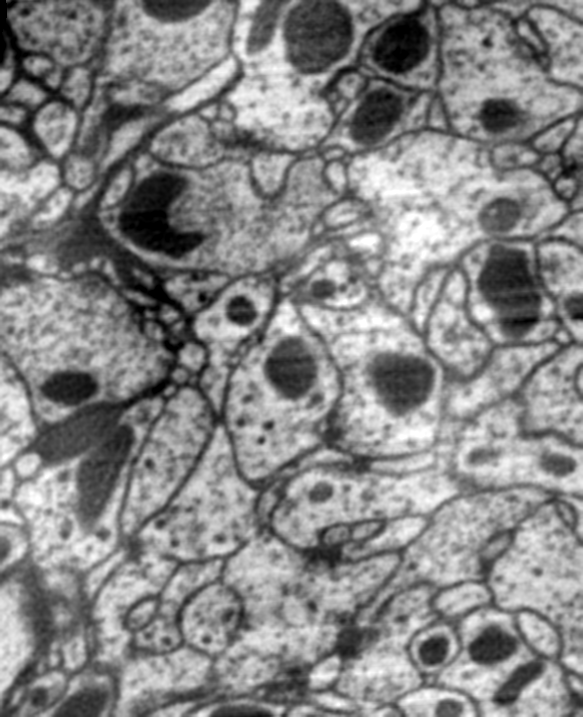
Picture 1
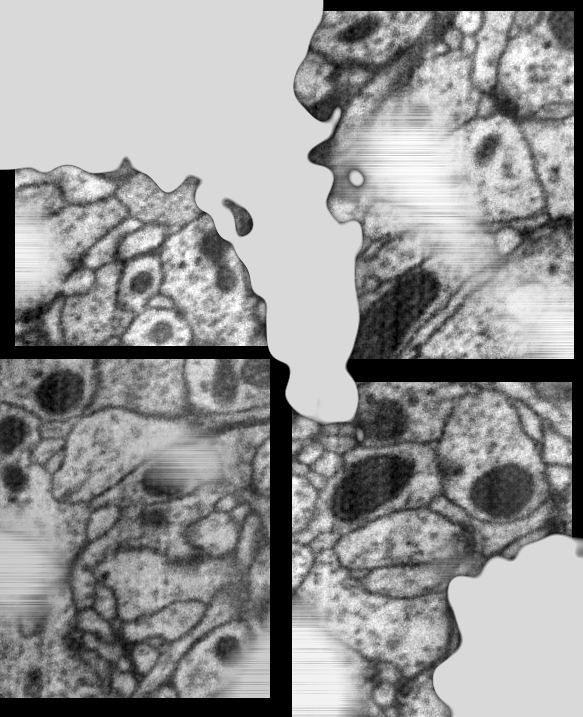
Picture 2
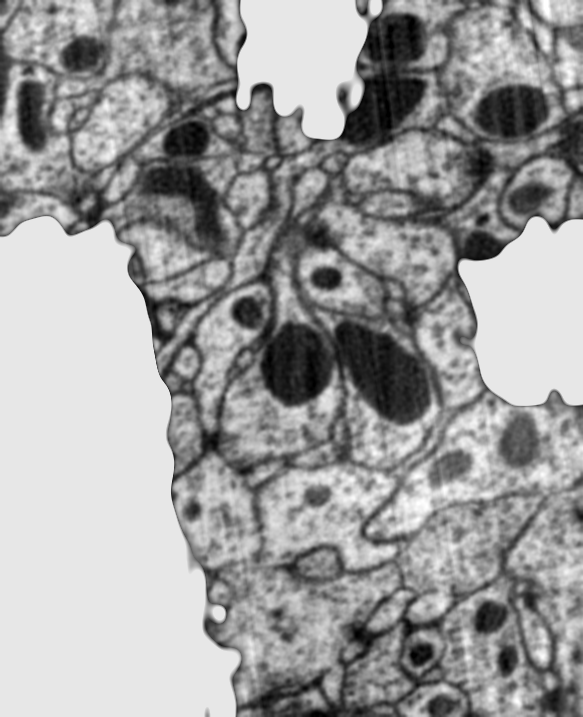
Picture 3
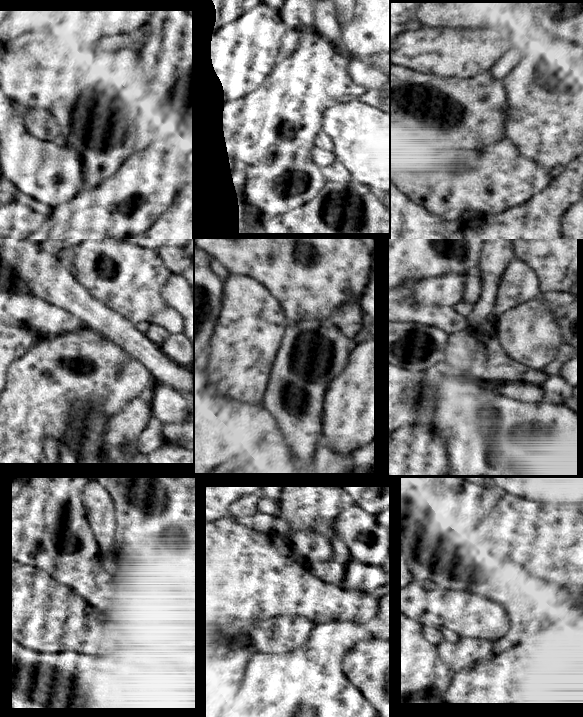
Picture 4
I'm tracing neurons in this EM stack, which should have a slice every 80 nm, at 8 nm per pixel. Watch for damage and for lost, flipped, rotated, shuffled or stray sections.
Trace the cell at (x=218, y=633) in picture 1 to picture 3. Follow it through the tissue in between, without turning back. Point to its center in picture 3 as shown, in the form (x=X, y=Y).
(x=219, y=596)

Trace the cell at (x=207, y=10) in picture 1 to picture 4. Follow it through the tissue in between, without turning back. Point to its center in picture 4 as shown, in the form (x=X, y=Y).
(x=414, y=463)

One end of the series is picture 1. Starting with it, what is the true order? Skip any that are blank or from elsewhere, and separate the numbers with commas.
1, 3, 2, 4

